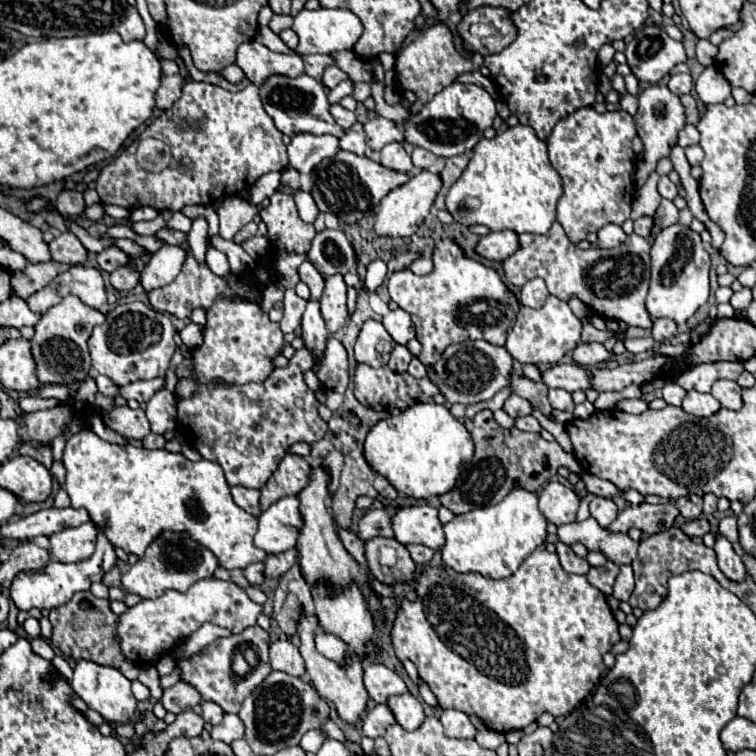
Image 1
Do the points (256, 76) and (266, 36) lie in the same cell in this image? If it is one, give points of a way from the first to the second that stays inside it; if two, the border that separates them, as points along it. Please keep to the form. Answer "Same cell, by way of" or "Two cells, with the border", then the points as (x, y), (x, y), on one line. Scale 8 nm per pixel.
Two cells, with the border (255, 39), (258, 39), (260, 43), (275, 53), (297, 57)

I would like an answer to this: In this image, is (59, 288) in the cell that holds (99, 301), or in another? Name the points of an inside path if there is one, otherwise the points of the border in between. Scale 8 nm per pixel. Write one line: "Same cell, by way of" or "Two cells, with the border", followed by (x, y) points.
Same cell, by way of (89, 291)

